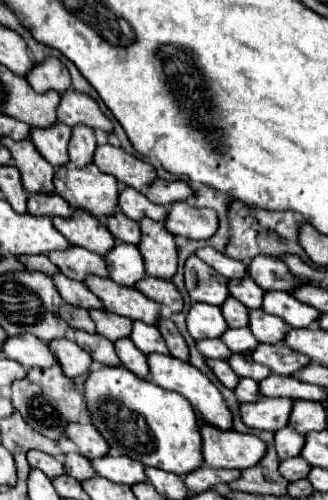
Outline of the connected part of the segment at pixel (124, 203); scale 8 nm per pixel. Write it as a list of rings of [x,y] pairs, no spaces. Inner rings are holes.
[[[122,187],[118,205],[120,205],[120,211],[126,217],[130,217],[132,221],[142,221],[144,217],[150,217],[150,219],[162,223],[168,215],[168,207],[152,205],[152,201],[148,201],[140,191],[130,189],[130,187]]]

